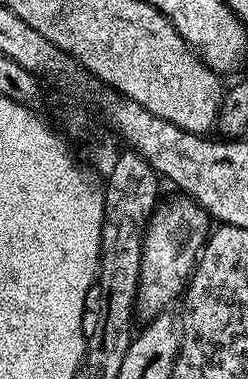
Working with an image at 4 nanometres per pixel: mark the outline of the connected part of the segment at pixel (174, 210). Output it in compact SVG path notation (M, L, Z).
M188 196L177 197L181 198L169 198L166 202L164 199L155 207L143 236L135 314L145 324L166 313L169 305L184 295L193 277L193 267L211 233L211 219L205 209Z

